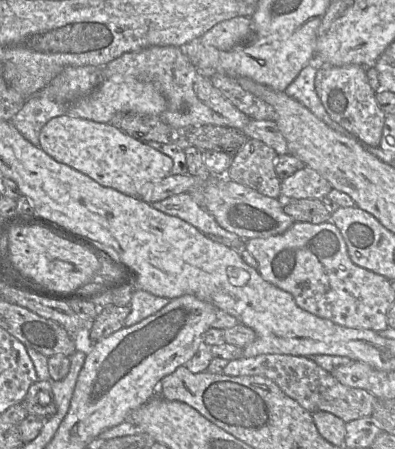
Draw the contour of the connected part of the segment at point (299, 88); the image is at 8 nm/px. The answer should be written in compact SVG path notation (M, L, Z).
M307 64L298 74L298 76L290 83L284 92L291 98L301 102L307 107L317 118L326 123L335 131L349 137L354 137L344 127L333 121L326 112L323 104L315 90L315 76L317 74L315 66Z

